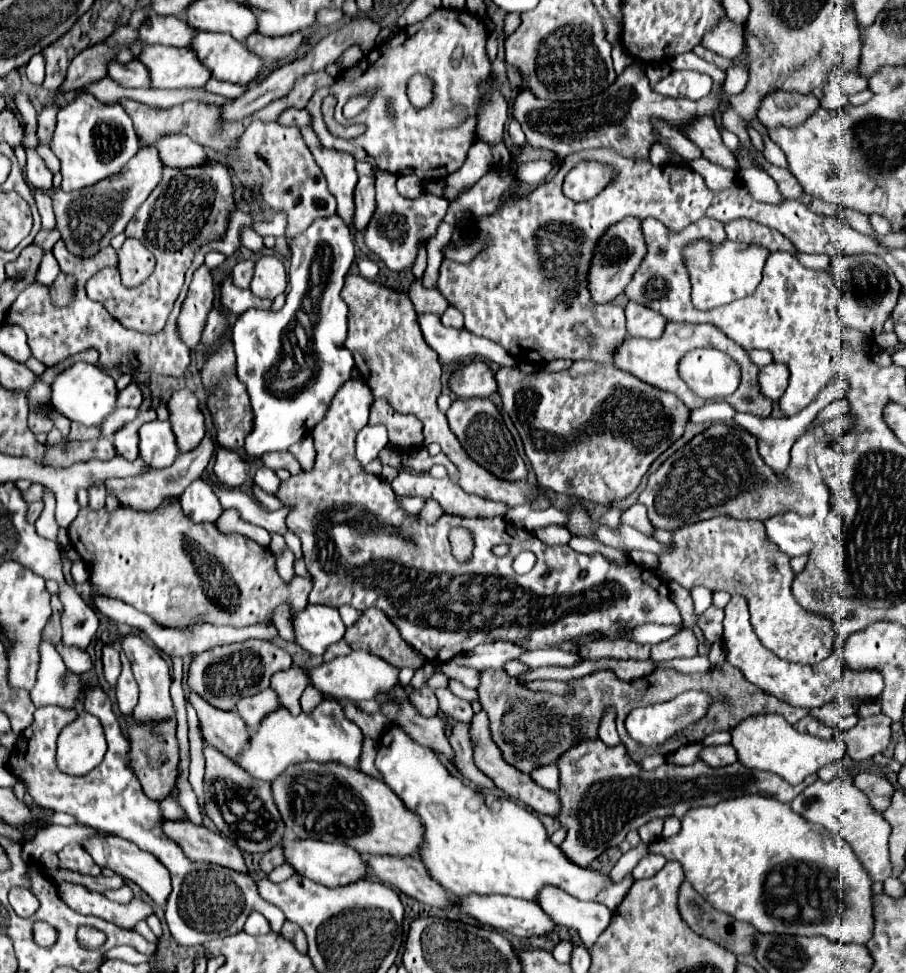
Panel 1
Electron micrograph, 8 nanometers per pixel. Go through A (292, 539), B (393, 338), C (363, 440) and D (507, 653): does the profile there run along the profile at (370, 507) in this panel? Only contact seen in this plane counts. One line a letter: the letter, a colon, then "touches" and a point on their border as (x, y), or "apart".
A: touches (300, 540)
B: touches (368, 386)
C: touches (355, 445)
D: touches (492, 641)

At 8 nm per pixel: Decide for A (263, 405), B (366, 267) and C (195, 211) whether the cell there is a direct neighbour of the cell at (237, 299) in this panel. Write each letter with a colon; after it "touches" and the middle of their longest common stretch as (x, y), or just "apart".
A: touches (253, 308)
B: apart
C: apart

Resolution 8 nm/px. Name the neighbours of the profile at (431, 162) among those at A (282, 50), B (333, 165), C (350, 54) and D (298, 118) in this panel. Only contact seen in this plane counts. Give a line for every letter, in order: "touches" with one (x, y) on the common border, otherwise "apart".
A: apart
B: touches (332, 147)
C: touches (354, 64)
D: touches (310, 115)

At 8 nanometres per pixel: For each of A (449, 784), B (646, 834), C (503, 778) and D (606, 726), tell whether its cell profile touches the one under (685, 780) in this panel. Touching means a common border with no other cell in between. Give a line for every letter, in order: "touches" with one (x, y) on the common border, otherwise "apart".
A: touches (571, 859)
B: touches (648, 821)
C: touches (559, 804)
D: touches (606, 742)

